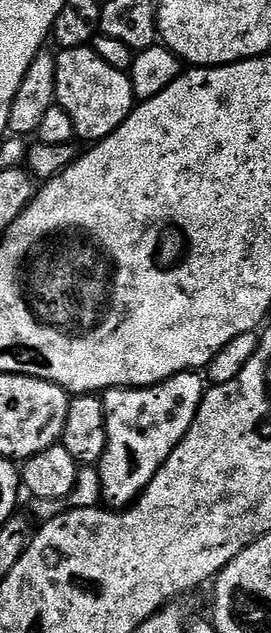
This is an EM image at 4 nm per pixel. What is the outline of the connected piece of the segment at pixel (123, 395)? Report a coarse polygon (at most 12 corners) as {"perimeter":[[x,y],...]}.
{"perimeter":[[199,371],[109,388],[98,492],[123,510],[190,430]]}

